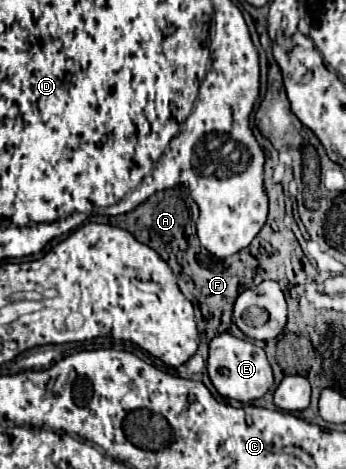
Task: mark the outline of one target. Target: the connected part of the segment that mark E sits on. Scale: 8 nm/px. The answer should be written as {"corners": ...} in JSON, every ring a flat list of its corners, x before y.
{"corners":[[218,335,210,341,208,375,210,375,210,381,214,383,216,391,222,397,230,397,230,399,236,399,242,403,262,397,274,385,272,369,266,359,264,349,252,345,246,339,238,339,234,335]]}

